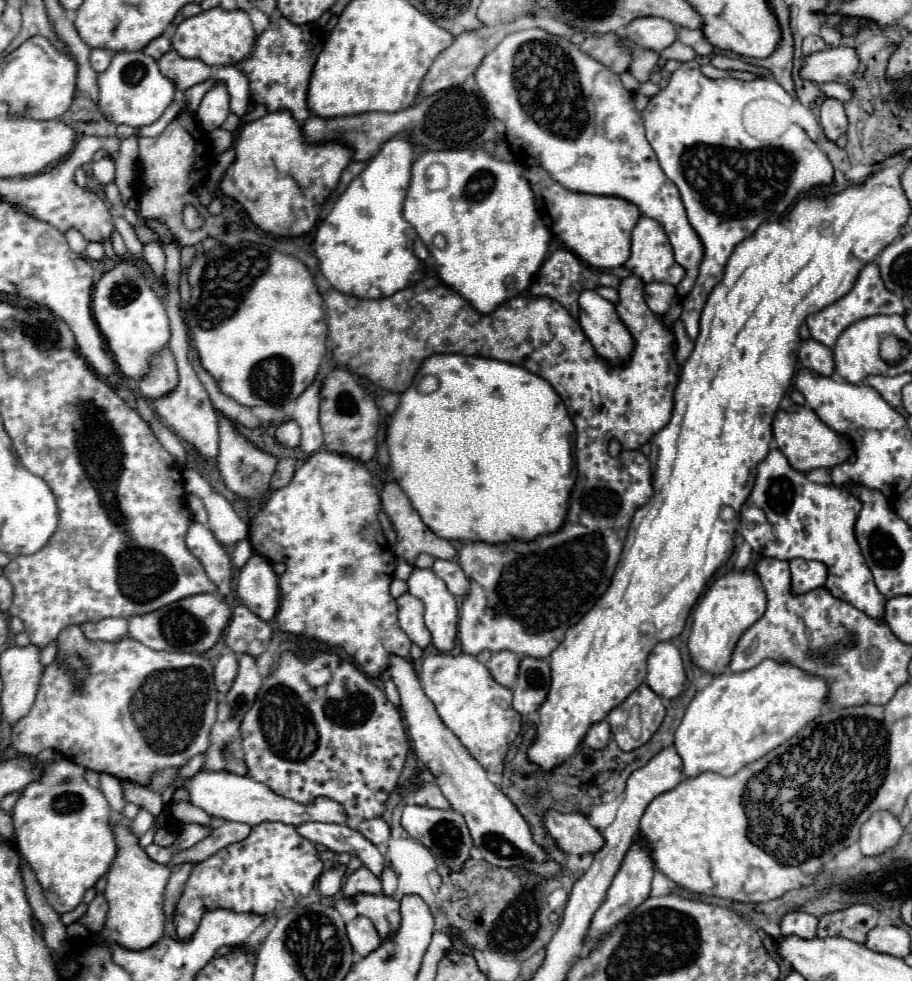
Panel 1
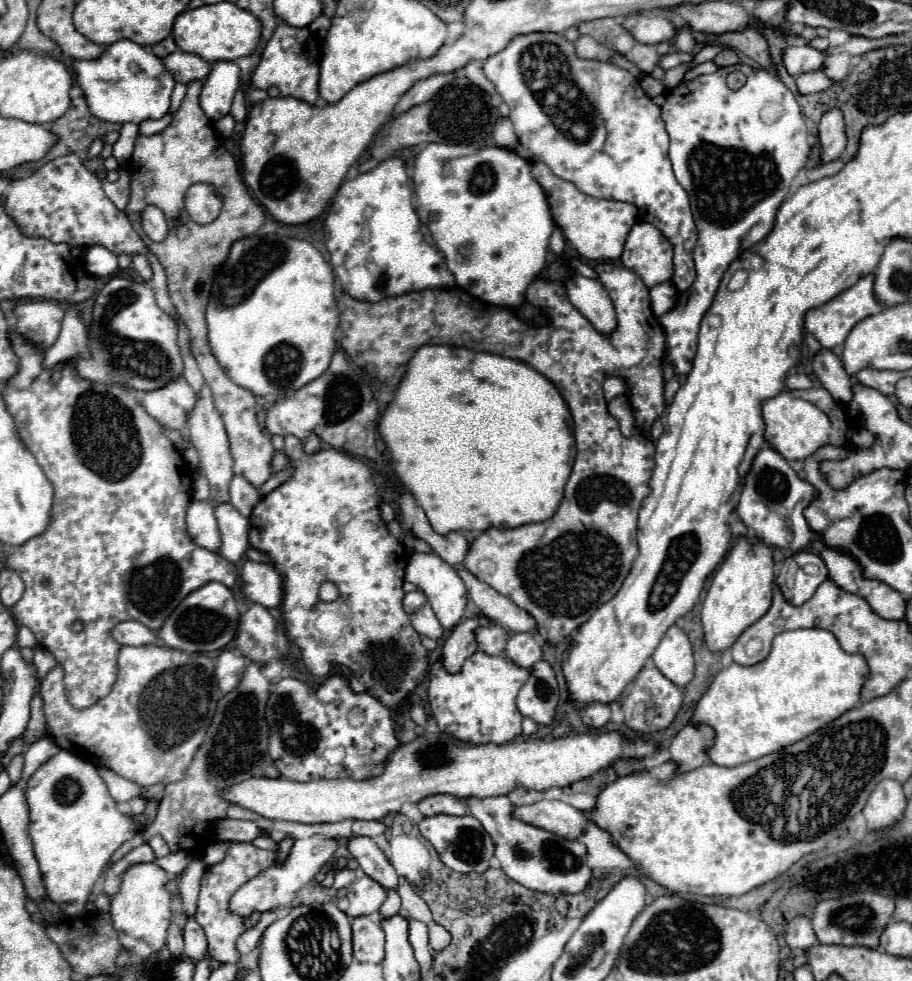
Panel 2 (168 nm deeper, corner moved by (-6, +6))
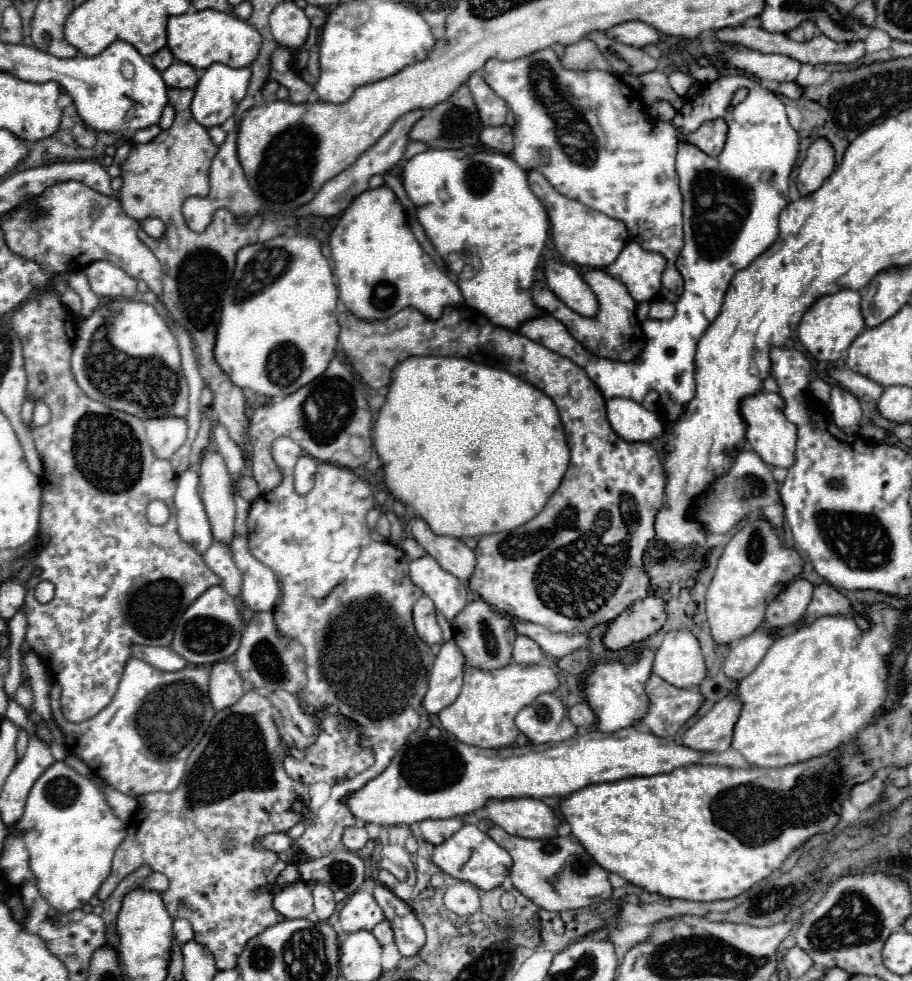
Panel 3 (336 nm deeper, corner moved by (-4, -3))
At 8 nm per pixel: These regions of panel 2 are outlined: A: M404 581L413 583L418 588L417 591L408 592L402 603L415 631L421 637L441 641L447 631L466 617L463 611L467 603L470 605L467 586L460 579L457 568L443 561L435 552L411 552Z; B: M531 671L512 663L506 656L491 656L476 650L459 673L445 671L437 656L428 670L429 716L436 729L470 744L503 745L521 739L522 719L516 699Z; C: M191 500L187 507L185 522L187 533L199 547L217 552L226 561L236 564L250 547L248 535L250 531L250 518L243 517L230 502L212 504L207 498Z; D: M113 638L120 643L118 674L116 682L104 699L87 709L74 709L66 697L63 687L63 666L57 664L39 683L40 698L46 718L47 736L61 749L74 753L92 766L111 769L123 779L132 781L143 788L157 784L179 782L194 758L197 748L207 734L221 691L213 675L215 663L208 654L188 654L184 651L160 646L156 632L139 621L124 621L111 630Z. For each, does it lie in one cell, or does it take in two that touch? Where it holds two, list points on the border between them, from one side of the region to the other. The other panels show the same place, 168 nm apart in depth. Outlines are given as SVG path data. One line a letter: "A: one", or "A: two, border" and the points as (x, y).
A: two, border (418, 590), (424, 594), (434, 615), (447, 630)
B: one
C: two, border (214, 504), (213, 514), (216, 518), (220, 536), (220, 544), (217, 551)
D: two, border (122, 646), (145, 644), (157, 644), (159, 646)

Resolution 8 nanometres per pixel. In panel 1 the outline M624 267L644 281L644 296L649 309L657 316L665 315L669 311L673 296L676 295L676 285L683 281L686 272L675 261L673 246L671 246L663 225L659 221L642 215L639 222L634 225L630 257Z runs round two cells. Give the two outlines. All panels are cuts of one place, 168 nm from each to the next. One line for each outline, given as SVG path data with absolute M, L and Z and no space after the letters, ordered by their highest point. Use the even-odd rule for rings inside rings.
M642 215L639 222L634 225L630 257L625 262L624 267L634 276L641 278L644 284L661 282L676 286L686 277L685 269L675 261L673 246L667 238L663 225L646 215Z
M651 282L644 284L644 296L649 309L657 316L663 316L669 311L676 286L670 283Z

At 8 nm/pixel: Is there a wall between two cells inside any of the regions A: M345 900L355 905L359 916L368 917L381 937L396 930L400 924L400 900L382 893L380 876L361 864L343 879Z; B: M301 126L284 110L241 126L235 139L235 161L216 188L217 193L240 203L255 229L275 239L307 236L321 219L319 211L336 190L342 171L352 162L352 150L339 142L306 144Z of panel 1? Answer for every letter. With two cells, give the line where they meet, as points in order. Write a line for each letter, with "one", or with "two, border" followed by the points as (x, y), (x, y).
A: two, border (381, 893), (358, 892), (349, 901)
B: one

